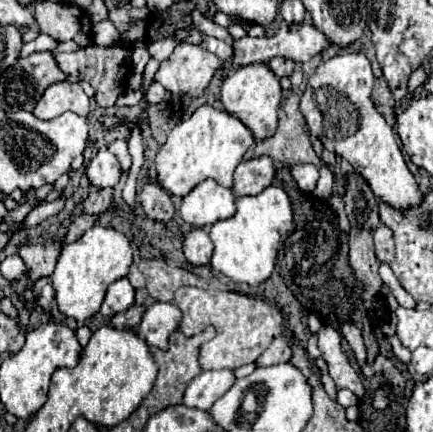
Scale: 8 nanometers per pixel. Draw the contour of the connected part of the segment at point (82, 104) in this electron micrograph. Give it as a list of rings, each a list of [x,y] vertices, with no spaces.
[[[60,81],[50,85],[34,107],[34,115],[40,119],[54,119],[64,111],[74,111],[76,115],[82,115],[82,117],[90,113],[88,95],[82,91],[78,83]]]

